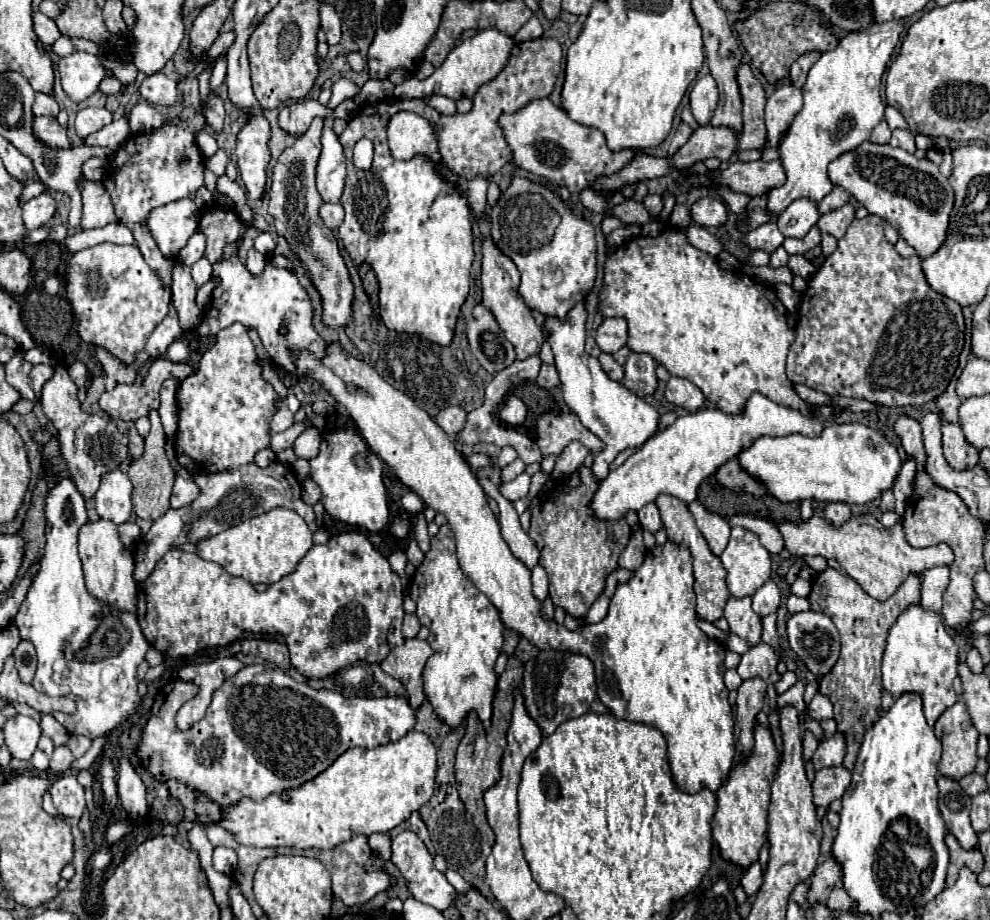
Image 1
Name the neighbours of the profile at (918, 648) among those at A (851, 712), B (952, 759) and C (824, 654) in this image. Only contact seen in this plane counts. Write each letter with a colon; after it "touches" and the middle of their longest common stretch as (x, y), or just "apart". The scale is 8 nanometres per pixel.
A: touches (886, 643)
B: touches (943, 711)
C: apart

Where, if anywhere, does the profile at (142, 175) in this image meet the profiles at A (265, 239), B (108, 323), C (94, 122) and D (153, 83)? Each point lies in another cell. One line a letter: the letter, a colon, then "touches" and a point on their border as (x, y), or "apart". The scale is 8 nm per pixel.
A: apart
B: touches (151, 267)
C: apart
D: apart

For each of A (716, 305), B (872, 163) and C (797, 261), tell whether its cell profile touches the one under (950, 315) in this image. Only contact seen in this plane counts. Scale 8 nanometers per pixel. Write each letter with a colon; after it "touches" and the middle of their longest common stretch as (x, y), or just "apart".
A: touches (786, 357)
B: touches (878, 215)
C: touches (813, 274)

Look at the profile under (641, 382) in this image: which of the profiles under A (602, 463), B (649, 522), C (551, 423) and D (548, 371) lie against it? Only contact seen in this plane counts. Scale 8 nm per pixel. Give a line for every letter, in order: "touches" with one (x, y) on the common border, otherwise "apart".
A: touches (631, 391)
B: apart
C: apart
D: apart

